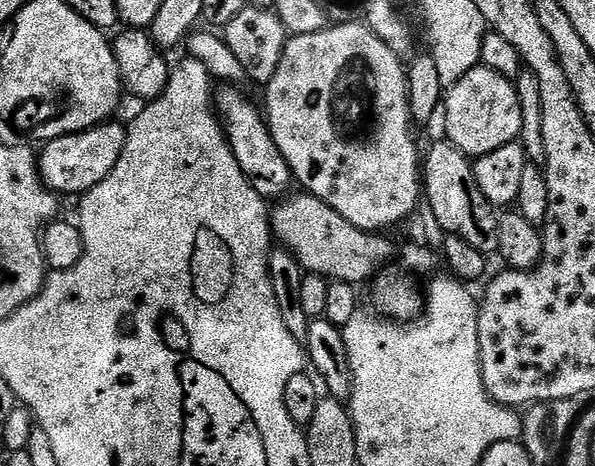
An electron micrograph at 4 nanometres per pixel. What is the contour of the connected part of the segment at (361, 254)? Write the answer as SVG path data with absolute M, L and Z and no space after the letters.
M310 193L297 194L297 197L285 196L277 204L281 205L271 210L270 224L275 240L294 254L305 274L360 287L363 281L371 282L389 264L392 245L384 235L354 227L354 223L342 219L338 211Z

